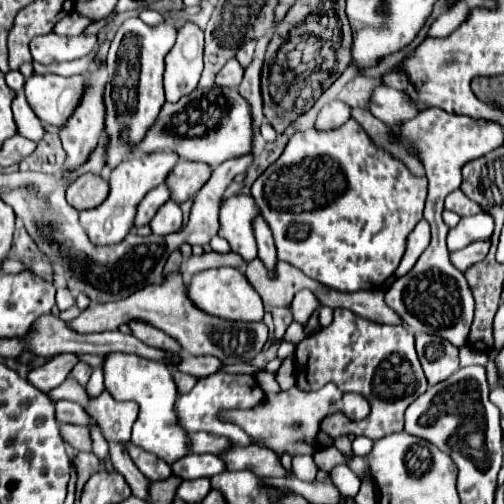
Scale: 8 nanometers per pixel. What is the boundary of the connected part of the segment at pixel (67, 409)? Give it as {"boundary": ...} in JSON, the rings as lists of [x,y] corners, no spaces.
{"boundary":[[[56,401],[56,415],[60,423],[74,423],[74,425],[98,425],[94,417],[90,417],[80,405],[70,401]]]}

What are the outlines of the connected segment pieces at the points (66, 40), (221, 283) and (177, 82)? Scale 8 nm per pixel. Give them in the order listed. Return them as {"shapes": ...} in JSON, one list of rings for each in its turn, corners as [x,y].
{"shapes":[[[[48,33],[42,37],[34,37],[30,41],[32,59],[42,65],[60,63],[60,61],[74,61],[92,51],[96,45],[96,35],[78,35],[78,37],[62,37],[56,33]]],[[[220,267],[220,269],[208,269],[202,273],[196,273],[188,285],[188,295],[200,309],[206,313],[212,313],[222,319],[230,321],[262,321],[264,317],[264,305],[256,289],[250,285],[246,275],[232,267]]],[[[186,23],[178,31],[176,45],[166,57],[164,89],[168,103],[176,103],[196,89],[202,75],[202,53],[204,33],[194,23]]]]}

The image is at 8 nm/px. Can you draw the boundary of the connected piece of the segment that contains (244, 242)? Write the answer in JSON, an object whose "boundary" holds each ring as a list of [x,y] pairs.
{"boundary":[[[234,195],[222,203],[220,209],[220,237],[230,243],[234,253],[240,253],[246,261],[256,257],[256,239],[252,223],[258,215],[258,207],[250,195]]]}

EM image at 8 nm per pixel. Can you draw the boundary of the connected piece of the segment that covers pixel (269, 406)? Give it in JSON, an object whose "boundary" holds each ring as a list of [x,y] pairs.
{"boundary":[[[332,383],[322,387],[322,391],[312,391],[304,393],[292,387],[290,391],[280,391],[278,395],[266,395],[266,399],[258,405],[258,409],[248,409],[248,411],[236,411],[236,413],[224,413],[228,421],[236,421],[246,433],[250,433],[258,445],[272,445],[276,453],[290,453],[294,455],[314,455],[318,451],[316,443],[316,433],[320,429],[320,421],[328,413],[343,412],[352,414],[353,420],[364,419],[370,413],[368,400],[358,393],[340,393]]]}

